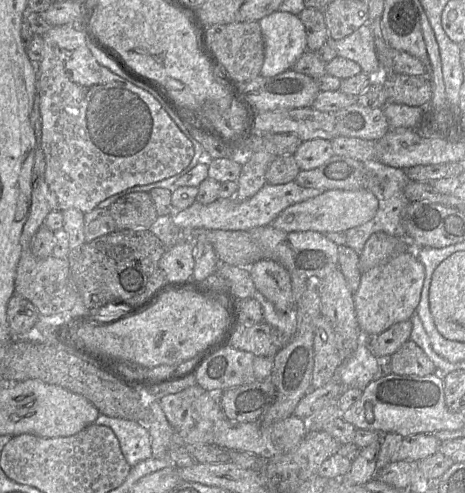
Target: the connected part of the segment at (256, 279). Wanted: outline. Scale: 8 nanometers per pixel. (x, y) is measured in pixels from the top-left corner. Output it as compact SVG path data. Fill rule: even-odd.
M261 259L249 267L255 288L270 301L279 312L293 308L290 272L280 263Z

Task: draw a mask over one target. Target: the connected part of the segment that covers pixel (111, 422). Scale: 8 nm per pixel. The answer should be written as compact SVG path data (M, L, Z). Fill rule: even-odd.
M100 414L95 423L109 427L114 432L121 452L130 466L152 457L150 435L143 424L104 414Z

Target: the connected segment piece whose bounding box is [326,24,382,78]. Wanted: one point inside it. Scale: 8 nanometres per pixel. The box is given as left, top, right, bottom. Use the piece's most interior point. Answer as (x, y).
(359, 47)

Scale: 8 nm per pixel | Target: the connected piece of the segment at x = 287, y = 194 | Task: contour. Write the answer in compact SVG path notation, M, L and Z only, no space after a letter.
M291 181L286 184L271 185L266 183L254 196L245 200L236 200L234 194L230 198L218 198L216 201L203 205L199 202L194 202L190 207L184 210L174 210L170 215L158 216L154 223L150 226L149 230L157 236L160 241L166 246L171 246L175 243L184 240L183 237L191 239L191 232L196 231L208 231L208 230L231 230L231 231L246 231L249 232L252 229L260 226L270 225L279 214L287 207L299 202L303 202L310 198L320 195L322 191L313 188L305 188Z

